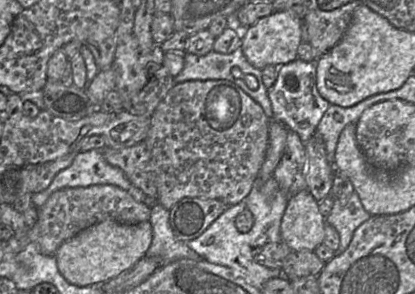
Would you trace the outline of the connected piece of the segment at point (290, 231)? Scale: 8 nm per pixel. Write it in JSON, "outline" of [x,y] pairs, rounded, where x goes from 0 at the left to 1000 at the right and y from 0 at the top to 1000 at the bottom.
{"outline":[[[730,646],[694,673],[675,793],[704,854],[757,854],[781,820],[783,762],[766,687]]]}

